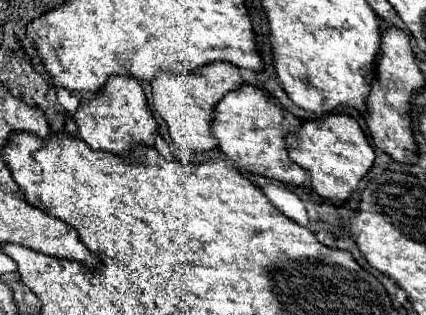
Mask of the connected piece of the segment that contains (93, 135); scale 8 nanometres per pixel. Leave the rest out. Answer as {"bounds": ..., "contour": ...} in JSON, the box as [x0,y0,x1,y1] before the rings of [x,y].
{"bounds":[73,76,157,158],"contour":[[[111,76],[99,92],[87,100],[81,100],[73,118],[77,122],[77,136],[83,142],[95,150],[107,150],[123,158],[129,158],[129,152],[137,146],[137,142],[153,146],[155,140],[153,132],[157,130],[157,122],[147,106],[139,80],[133,76]]]}

